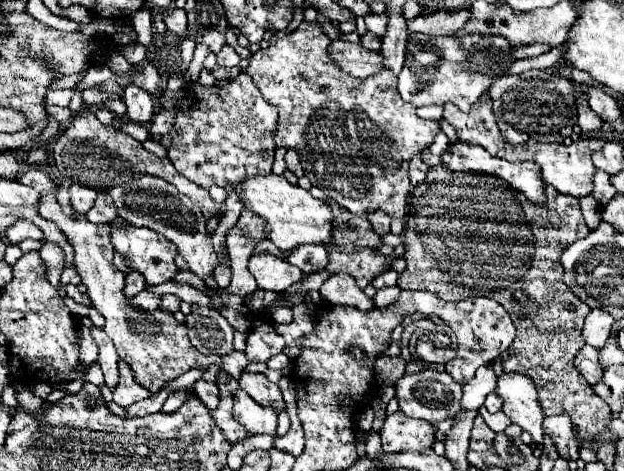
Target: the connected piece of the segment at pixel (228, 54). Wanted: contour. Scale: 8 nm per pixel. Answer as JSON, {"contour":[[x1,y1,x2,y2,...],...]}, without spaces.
{"contour":[[224,45,222,51,220,51,216,57,218,57,218,65,224,67,224,69,236,67,236,65,240,63,240,55,238,55,230,45]]}

